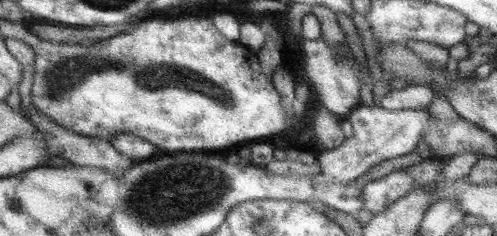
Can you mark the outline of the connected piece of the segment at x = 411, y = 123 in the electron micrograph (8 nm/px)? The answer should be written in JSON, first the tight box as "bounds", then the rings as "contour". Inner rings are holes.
{"bounds":[317,104,430,186],"contour":[[[360,104],[346,116],[346,120],[354,127],[354,136],[344,139],[341,146],[319,154],[317,162],[322,168],[322,173],[330,175],[332,183],[344,186],[381,162],[412,153],[422,139],[424,128],[428,126],[428,118],[430,118],[428,107],[412,111],[391,111],[383,106],[370,107]]]}

